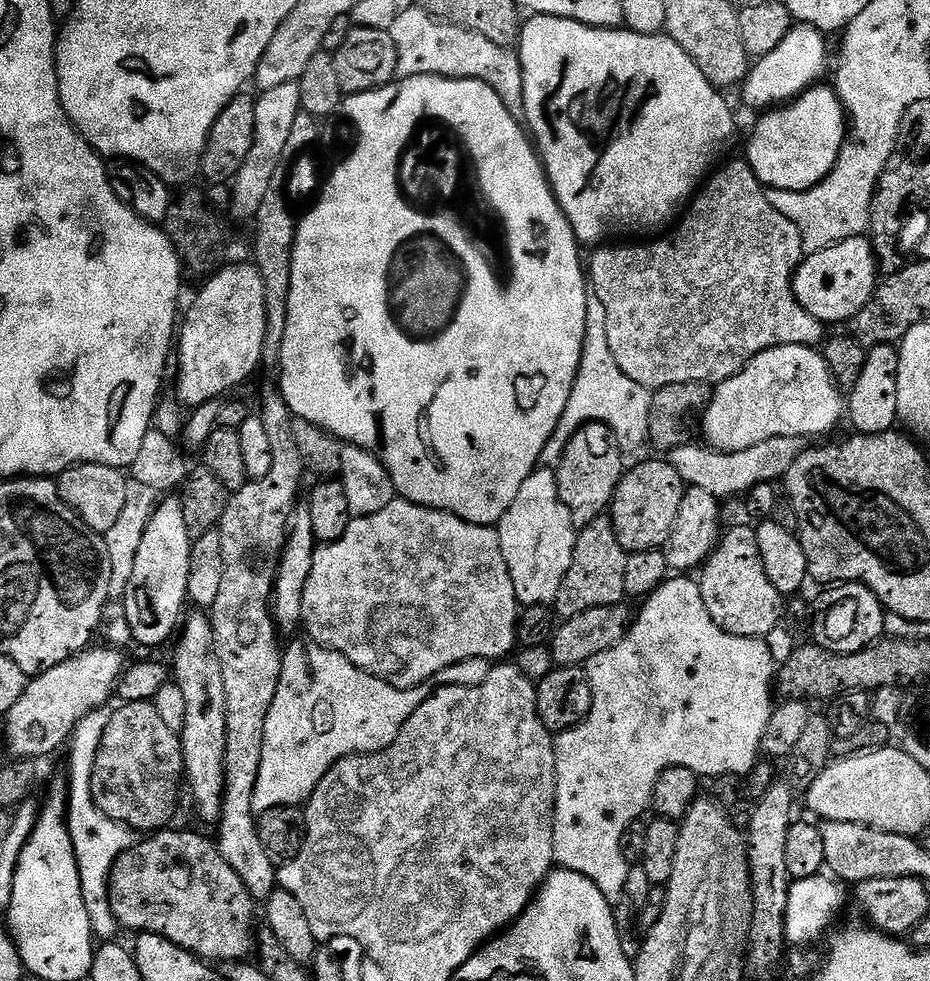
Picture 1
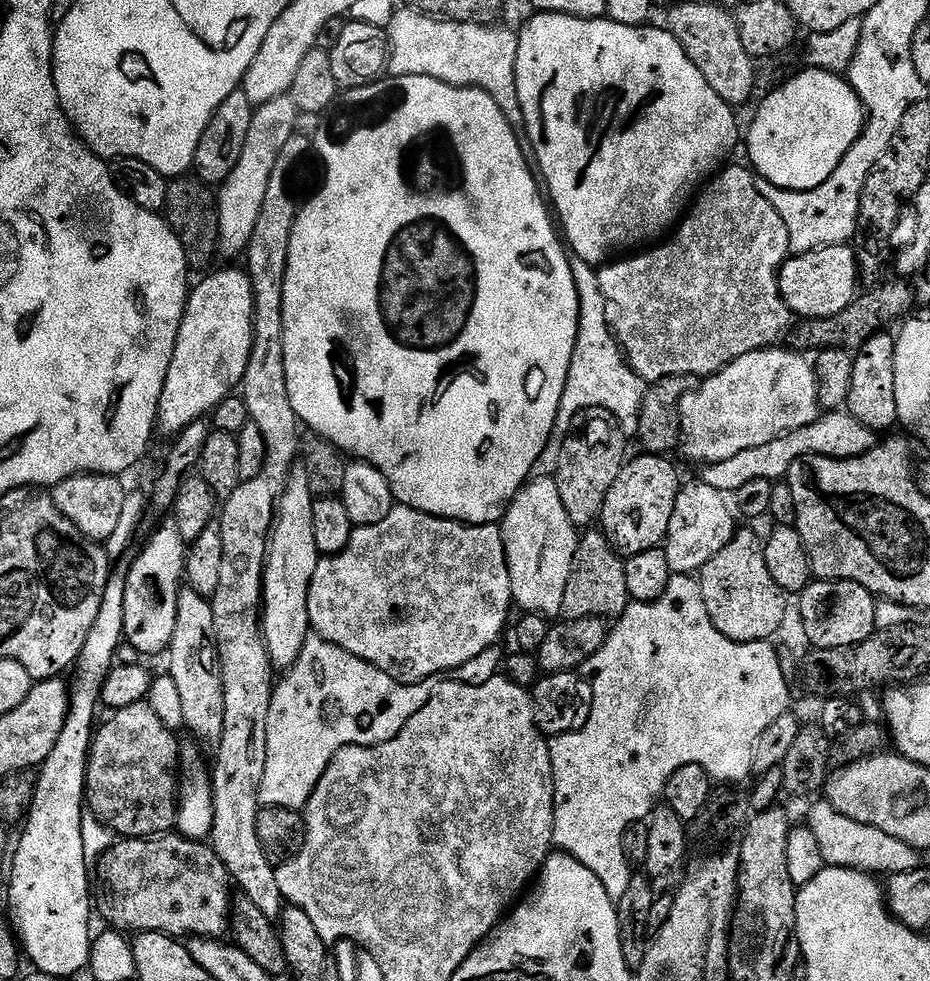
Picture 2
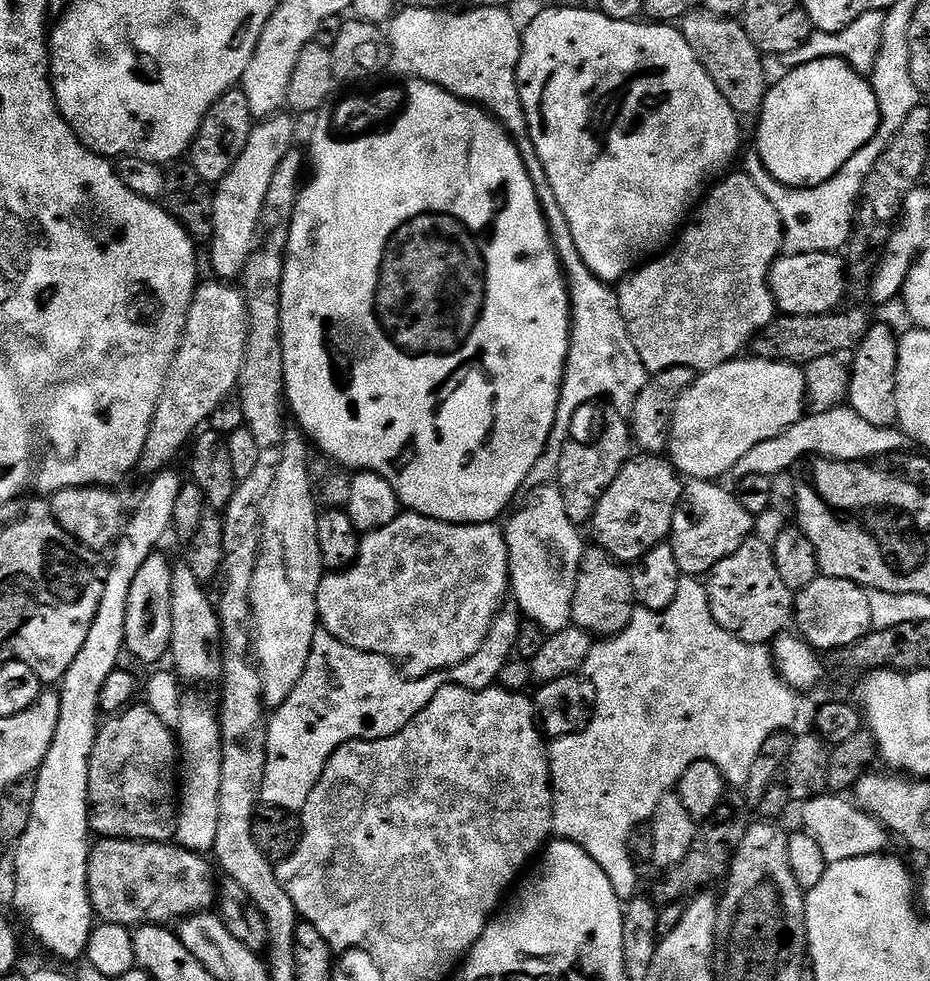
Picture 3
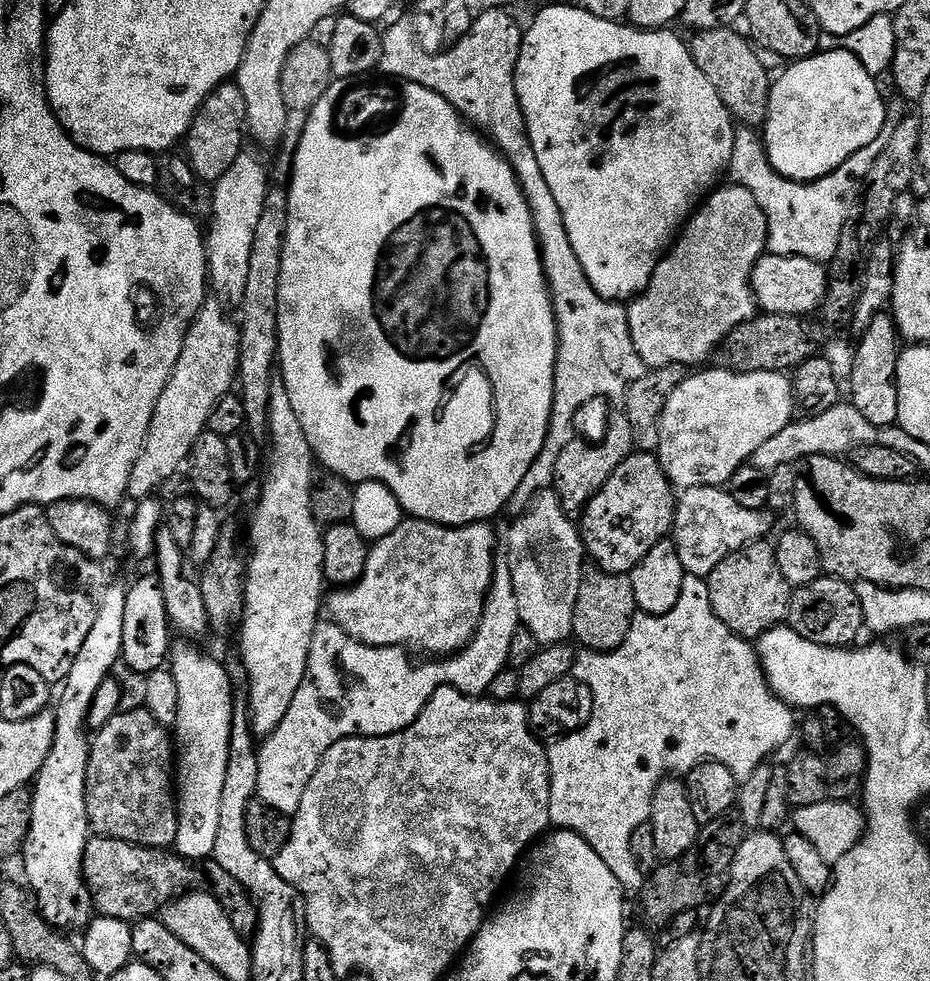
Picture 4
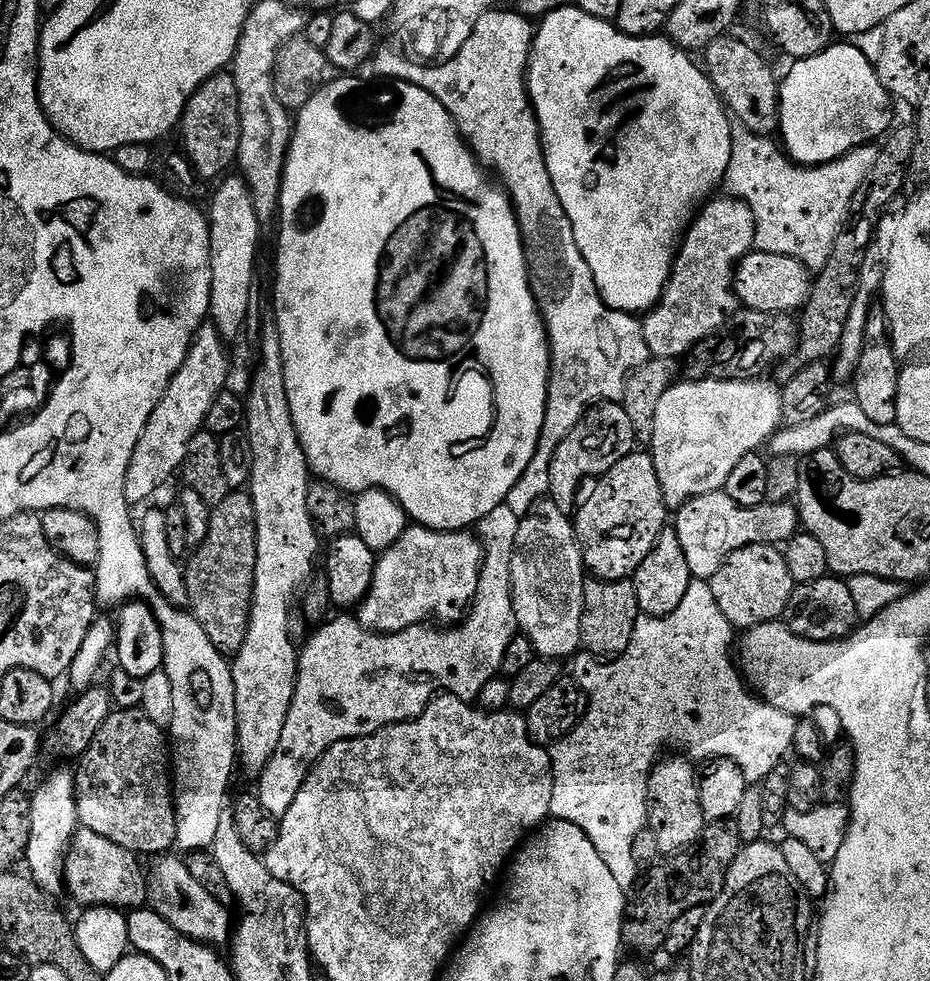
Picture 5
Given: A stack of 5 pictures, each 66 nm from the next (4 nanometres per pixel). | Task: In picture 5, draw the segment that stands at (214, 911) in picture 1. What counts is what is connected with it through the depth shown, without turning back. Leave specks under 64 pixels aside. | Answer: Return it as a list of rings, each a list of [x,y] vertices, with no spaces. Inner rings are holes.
[[[77,827],[76,837],[68,847],[64,858],[64,887],[78,903],[89,908],[115,908],[135,910],[149,903],[146,868],[140,864],[135,852],[128,852],[122,846],[94,834],[94,830]]]

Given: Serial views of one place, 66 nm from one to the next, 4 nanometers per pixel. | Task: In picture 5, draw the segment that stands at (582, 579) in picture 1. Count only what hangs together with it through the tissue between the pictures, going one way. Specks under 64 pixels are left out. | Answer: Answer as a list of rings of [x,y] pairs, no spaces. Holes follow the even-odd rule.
[[[585,579],[582,630],[580,631],[583,651],[597,658],[619,657],[630,646],[630,642],[634,638],[636,624],[640,621],[641,615],[636,585],[631,579]]]

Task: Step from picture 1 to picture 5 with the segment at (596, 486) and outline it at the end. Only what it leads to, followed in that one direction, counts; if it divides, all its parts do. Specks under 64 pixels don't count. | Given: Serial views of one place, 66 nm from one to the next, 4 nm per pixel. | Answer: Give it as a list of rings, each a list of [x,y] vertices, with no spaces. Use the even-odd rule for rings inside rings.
[[[601,402],[585,412],[584,417],[566,434],[562,446],[554,450],[554,458],[550,462],[550,490],[548,496],[558,506],[558,510],[571,513],[577,507],[578,499],[576,495],[580,492],[580,483],[583,480],[599,478],[608,475],[609,470],[616,465],[622,458],[626,458],[637,447],[638,437],[634,426],[630,422],[630,414],[626,414],[623,403],[620,402]]]

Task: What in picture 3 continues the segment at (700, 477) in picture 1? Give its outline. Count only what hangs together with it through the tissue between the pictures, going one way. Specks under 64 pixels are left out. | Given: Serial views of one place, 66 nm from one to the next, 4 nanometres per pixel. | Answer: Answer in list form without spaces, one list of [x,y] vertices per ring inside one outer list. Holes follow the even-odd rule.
[[[841,406],[834,410],[826,410],[826,414],[805,414],[797,424],[790,426],[782,434],[766,438],[766,442],[758,442],[754,450],[748,451],[736,463],[731,475],[736,478],[746,475],[773,477],[779,472],[795,469],[805,458],[872,462],[875,461],[875,456],[891,457],[893,454],[903,453],[907,449],[904,447],[909,447],[909,444],[908,436],[900,431],[899,427],[879,428],[854,414],[852,408]]]

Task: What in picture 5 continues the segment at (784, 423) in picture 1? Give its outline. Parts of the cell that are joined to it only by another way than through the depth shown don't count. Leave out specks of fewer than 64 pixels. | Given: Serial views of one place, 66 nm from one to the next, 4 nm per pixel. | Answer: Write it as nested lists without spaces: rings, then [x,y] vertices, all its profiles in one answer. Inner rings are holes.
[[[753,378],[750,380],[688,380],[687,382],[677,382],[662,394],[662,399],[658,402],[658,410],[654,410],[654,430],[650,441],[650,455],[654,462],[654,470],[658,474],[658,482],[662,486],[662,494],[669,509],[679,510],[688,500],[698,498],[702,494],[710,494],[723,489],[727,479],[734,473],[734,468],[751,452],[763,449],[768,441],[776,435],[781,427],[784,415],[782,414],[782,392],[779,387],[775,388],[768,378]]]

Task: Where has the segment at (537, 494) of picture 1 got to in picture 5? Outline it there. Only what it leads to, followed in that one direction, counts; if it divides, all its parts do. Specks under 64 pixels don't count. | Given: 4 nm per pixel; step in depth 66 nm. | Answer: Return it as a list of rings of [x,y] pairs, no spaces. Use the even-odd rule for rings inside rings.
[[[551,498],[541,500],[539,504],[533,506],[527,516],[521,519],[512,555],[512,605],[516,623],[519,631],[536,647],[537,657],[564,662],[567,656],[575,657],[581,651],[580,631],[585,579],[584,555],[576,537],[575,523],[570,519],[569,513],[558,510],[558,506],[554,506]]]

